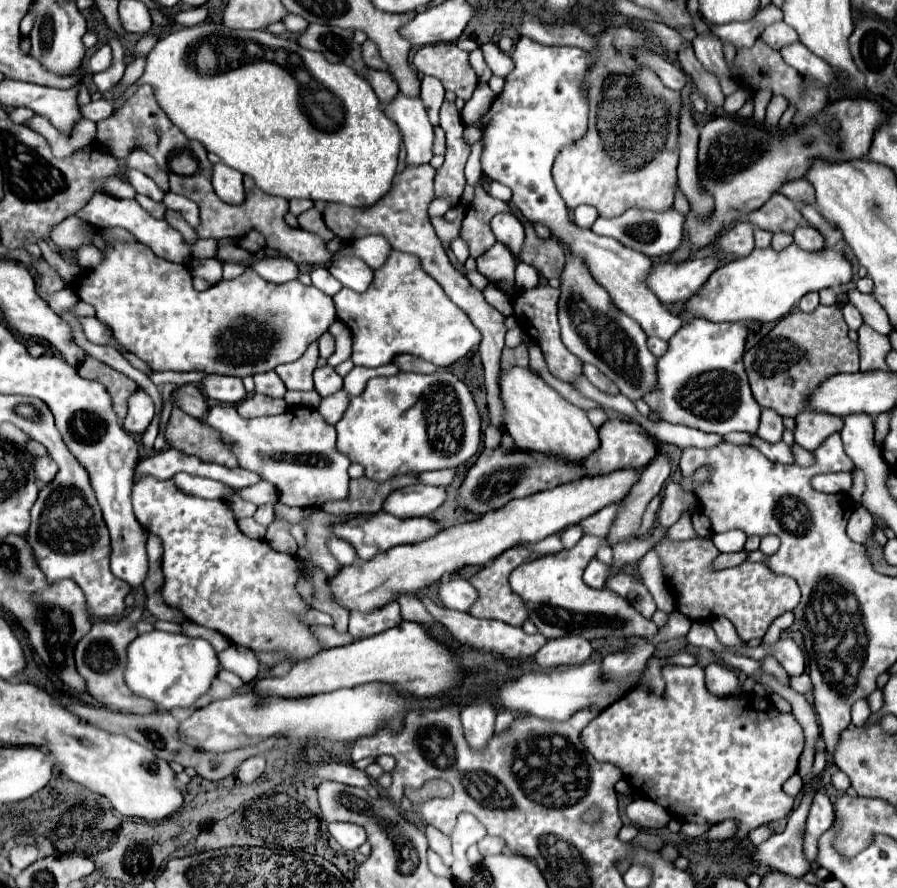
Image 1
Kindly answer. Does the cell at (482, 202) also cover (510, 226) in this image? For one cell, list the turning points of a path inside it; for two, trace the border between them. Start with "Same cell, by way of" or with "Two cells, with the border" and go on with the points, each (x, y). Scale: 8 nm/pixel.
Two cells, with the border (496, 242), (494, 232), (491, 232), (491, 218), (493, 218), (493, 216), (495, 216), (496, 213), (515, 212)

